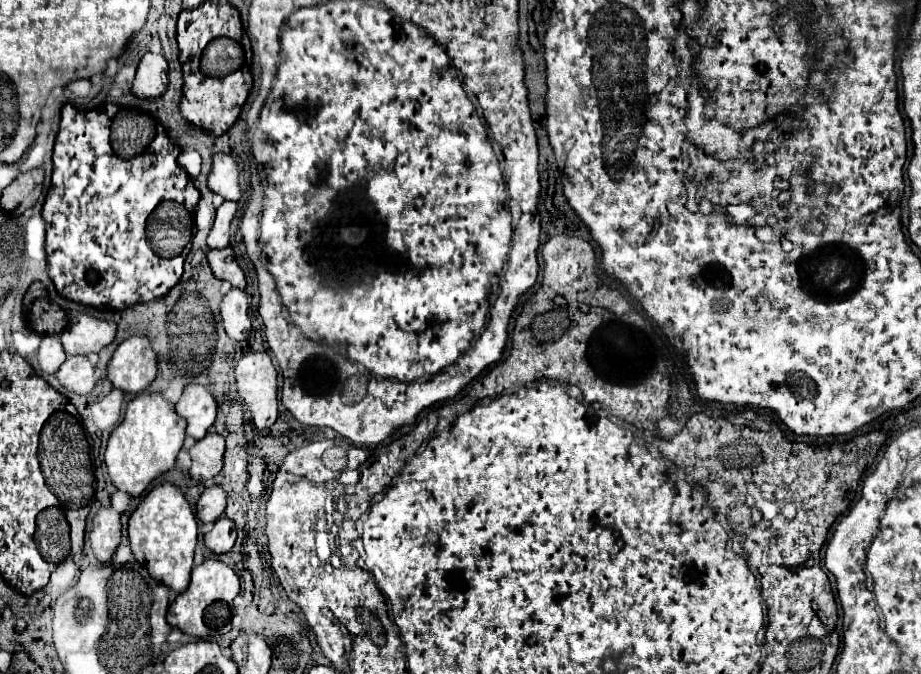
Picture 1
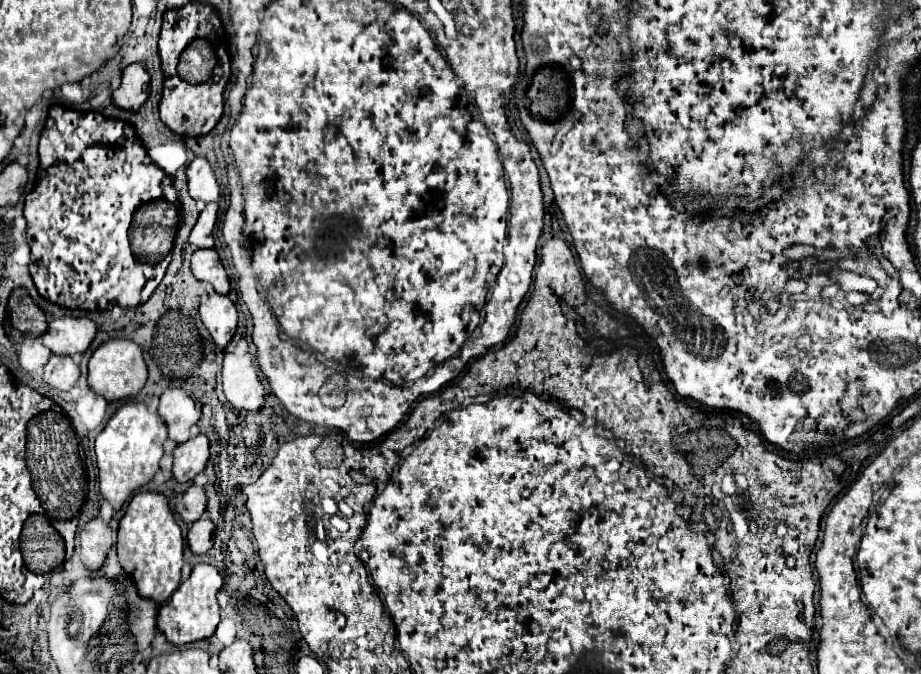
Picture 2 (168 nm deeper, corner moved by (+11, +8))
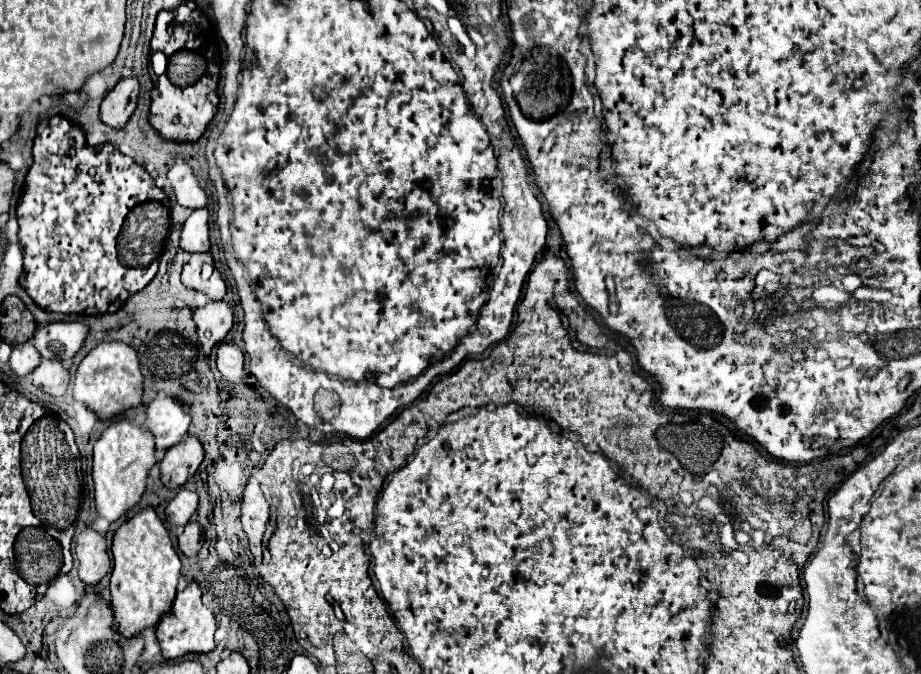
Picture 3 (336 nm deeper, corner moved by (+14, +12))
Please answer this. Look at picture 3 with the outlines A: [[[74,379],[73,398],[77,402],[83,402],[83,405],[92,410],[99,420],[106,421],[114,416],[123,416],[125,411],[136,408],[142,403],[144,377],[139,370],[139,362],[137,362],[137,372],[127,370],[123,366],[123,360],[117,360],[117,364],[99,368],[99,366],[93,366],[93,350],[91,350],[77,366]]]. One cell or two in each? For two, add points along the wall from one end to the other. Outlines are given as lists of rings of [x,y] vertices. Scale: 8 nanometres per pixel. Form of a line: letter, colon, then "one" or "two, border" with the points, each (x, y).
A: one

